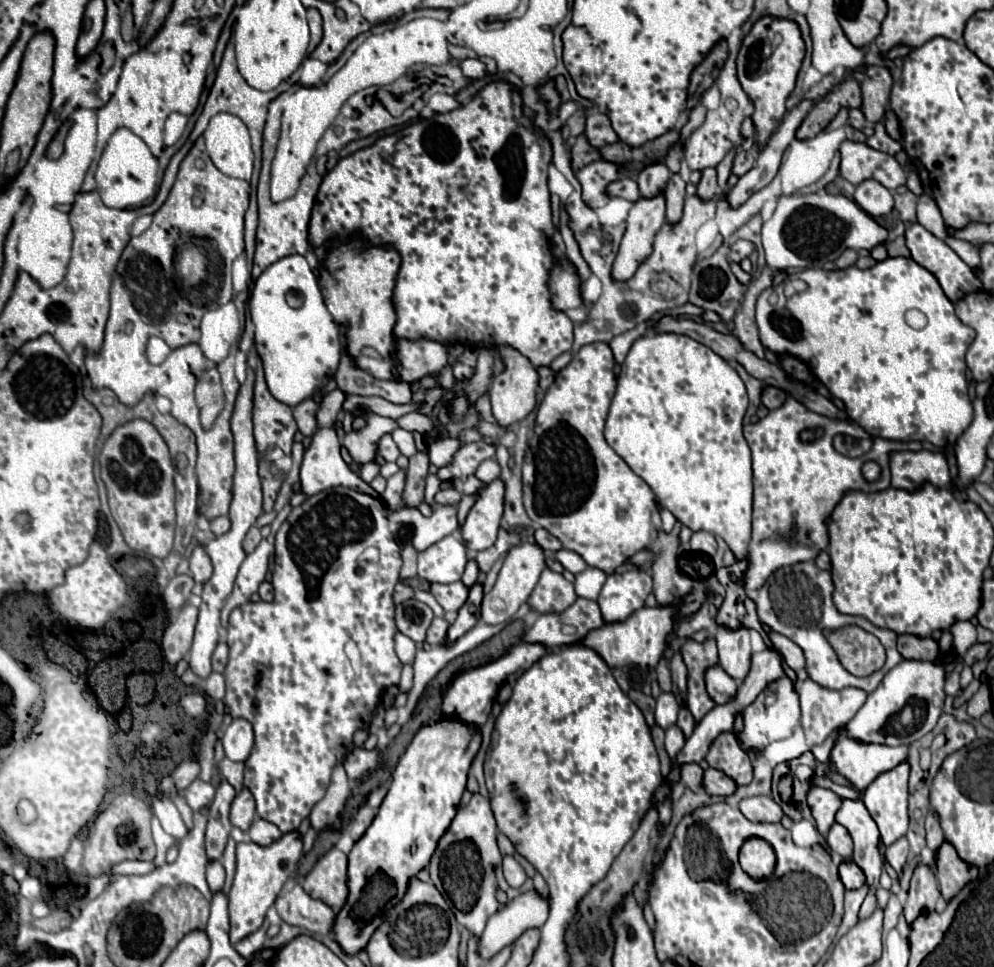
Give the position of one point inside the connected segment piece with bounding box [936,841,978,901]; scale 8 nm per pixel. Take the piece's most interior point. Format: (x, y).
(952, 871)

